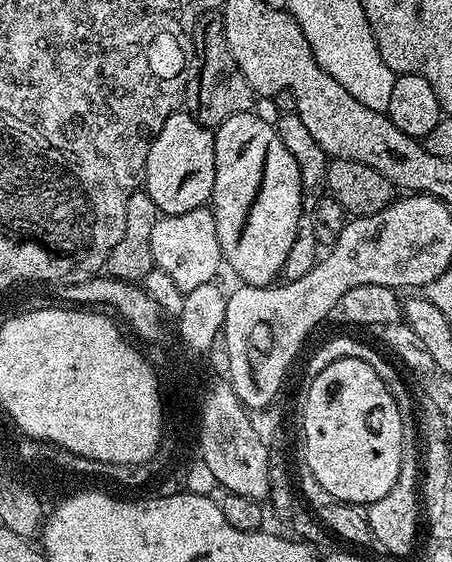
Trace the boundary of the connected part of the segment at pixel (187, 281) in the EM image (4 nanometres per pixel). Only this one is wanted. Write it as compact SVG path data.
M211 208L186 211L182 215L160 215L150 231L150 251L155 268L166 271L170 279L183 293L194 291L194 287L211 285L217 280L216 272L222 269L218 227L214 223Z

